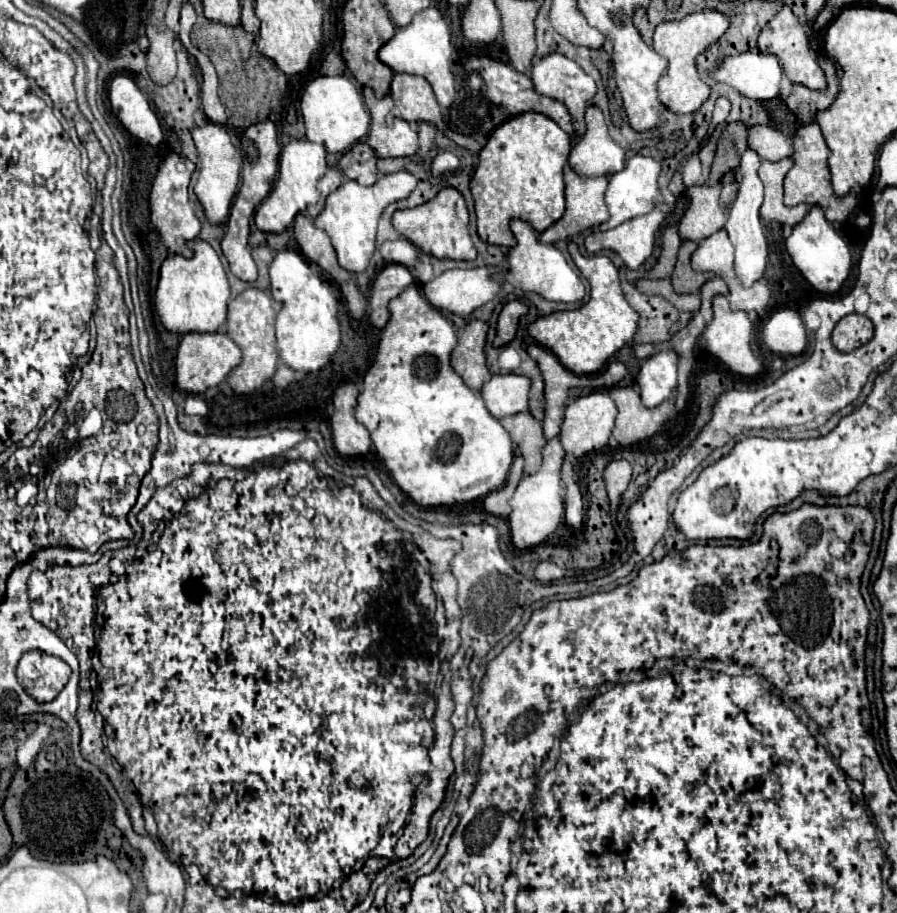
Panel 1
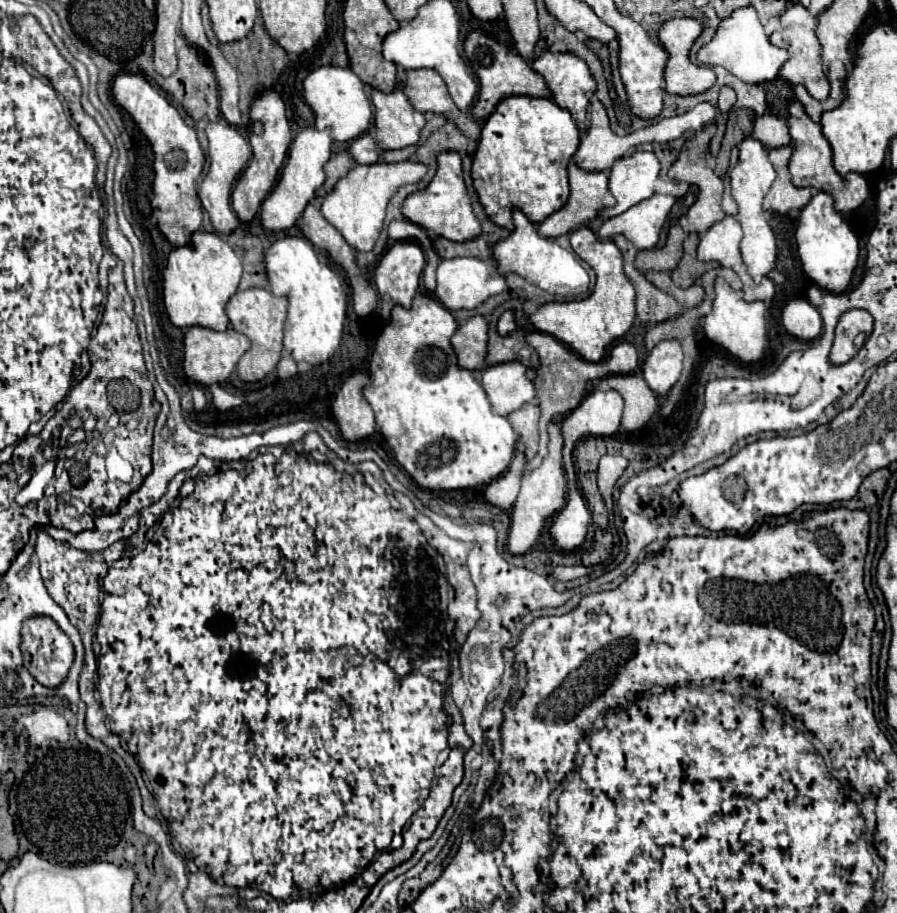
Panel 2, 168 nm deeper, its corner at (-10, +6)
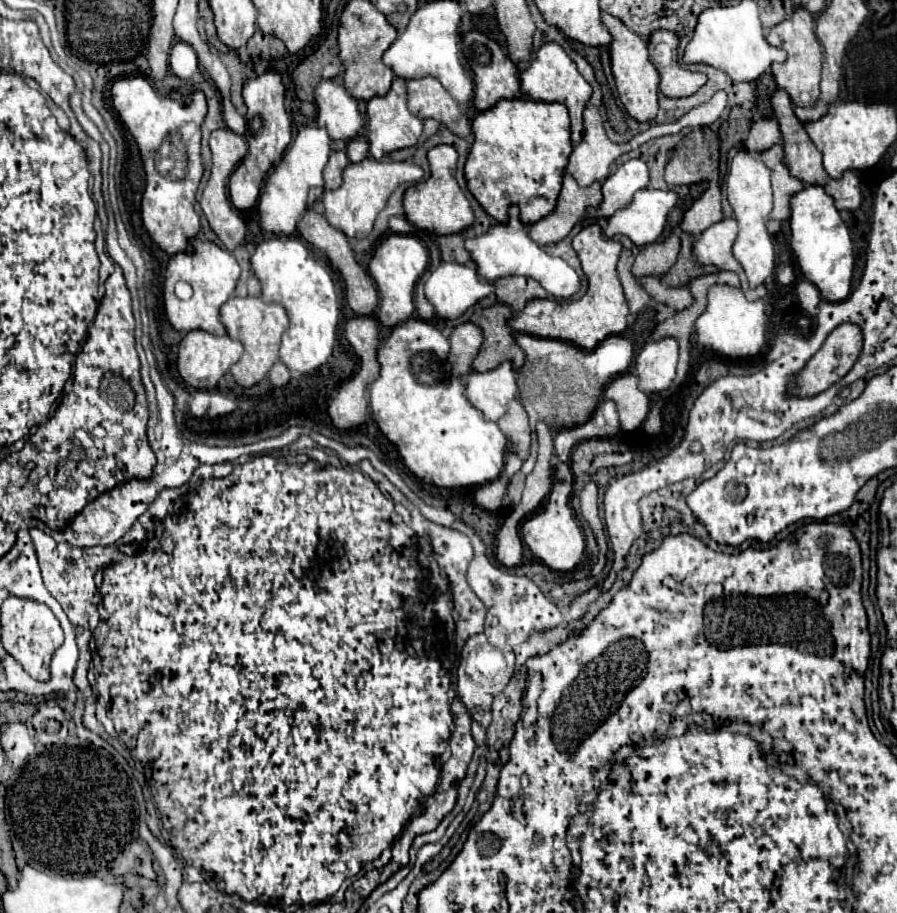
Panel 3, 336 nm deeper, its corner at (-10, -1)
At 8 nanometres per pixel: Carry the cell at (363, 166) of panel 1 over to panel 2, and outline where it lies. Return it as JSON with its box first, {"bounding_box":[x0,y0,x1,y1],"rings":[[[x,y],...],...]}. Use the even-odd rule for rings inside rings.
{"bounding_box":[350,132,378,164],"rings":[[[366,132],[360,138],[356,138],[350,144],[350,154],[358,164],[374,164],[378,162],[378,144],[376,140]]]}

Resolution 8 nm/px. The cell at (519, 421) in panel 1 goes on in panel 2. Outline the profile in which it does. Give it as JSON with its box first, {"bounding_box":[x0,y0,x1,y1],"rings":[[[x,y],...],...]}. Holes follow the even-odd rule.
{"bounding_box":[508,404,540,460],"rings":[[[524,404],[508,416],[508,422],[512,424],[519,440],[524,443],[526,460],[532,460],[538,452],[538,418],[540,408],[536,404]]]}

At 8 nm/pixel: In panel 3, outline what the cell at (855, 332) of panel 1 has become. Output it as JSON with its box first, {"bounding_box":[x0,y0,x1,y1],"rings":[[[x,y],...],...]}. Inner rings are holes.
{"bounding_box":[796,323,864,395],"rings":[[[842,323],[838,325],[826,339],[826,343],[822,345],[822,349],[814,355],[814,359],[810,359],[810,363],[806,363],[806,371],[802,371],[802,375],[798,375],[798,383],[796,383],[796,393],[798,395],[816,395],[820,391],[826,391],[830,385],[838,383],[856,363],[860,351],[862,351],[862,343],[864,343],[864,335],[860,325],[856,323]]]}

